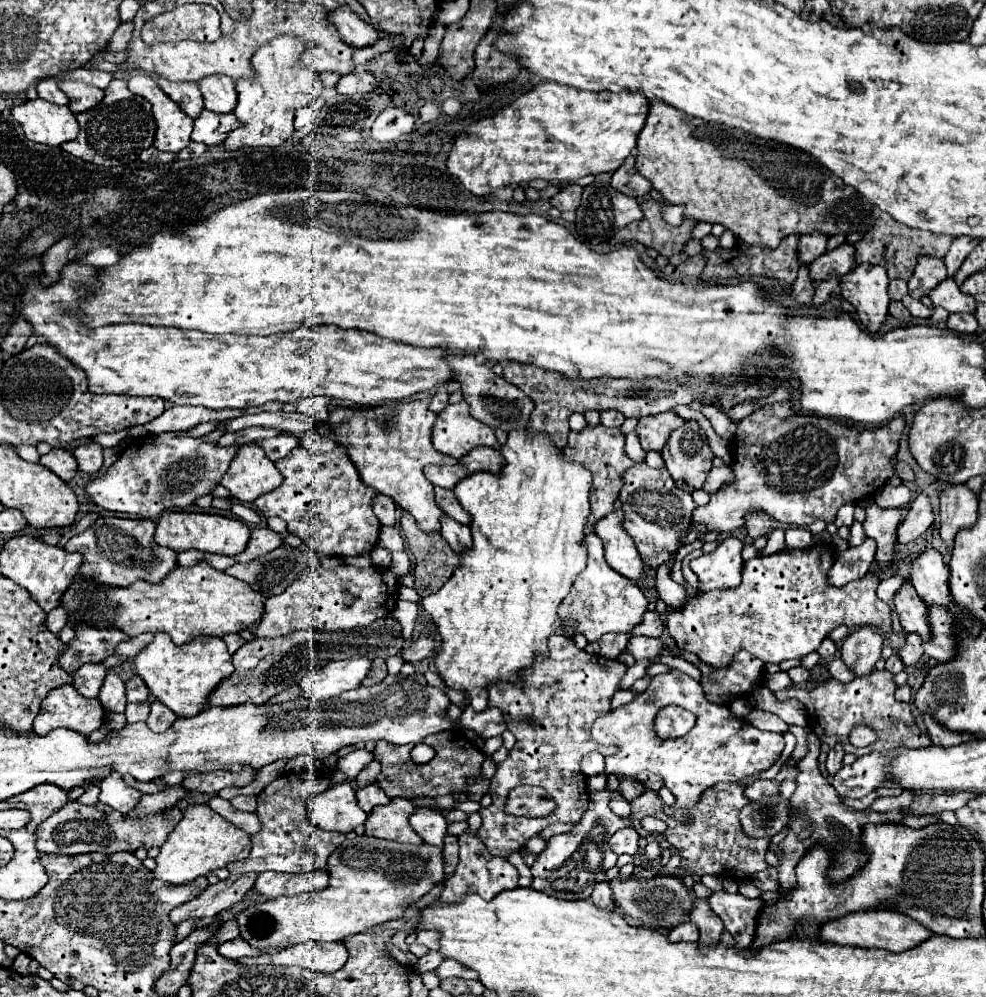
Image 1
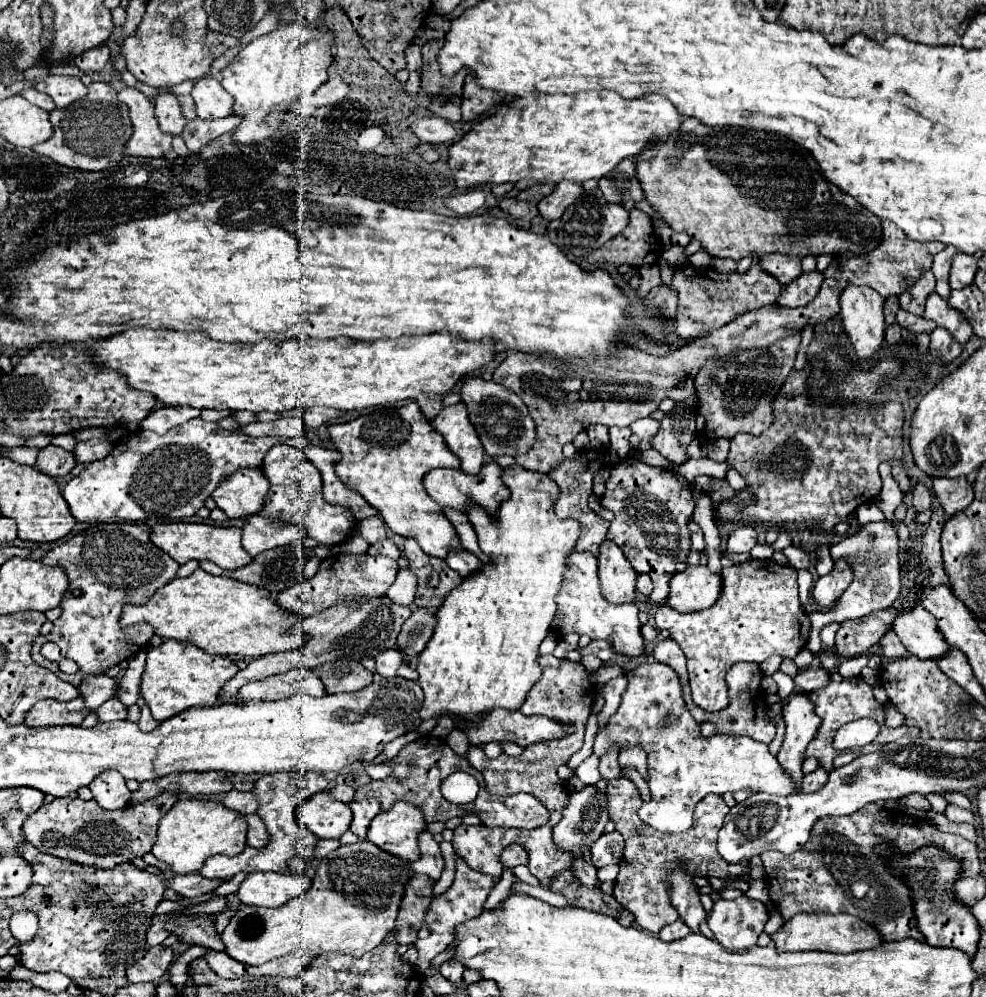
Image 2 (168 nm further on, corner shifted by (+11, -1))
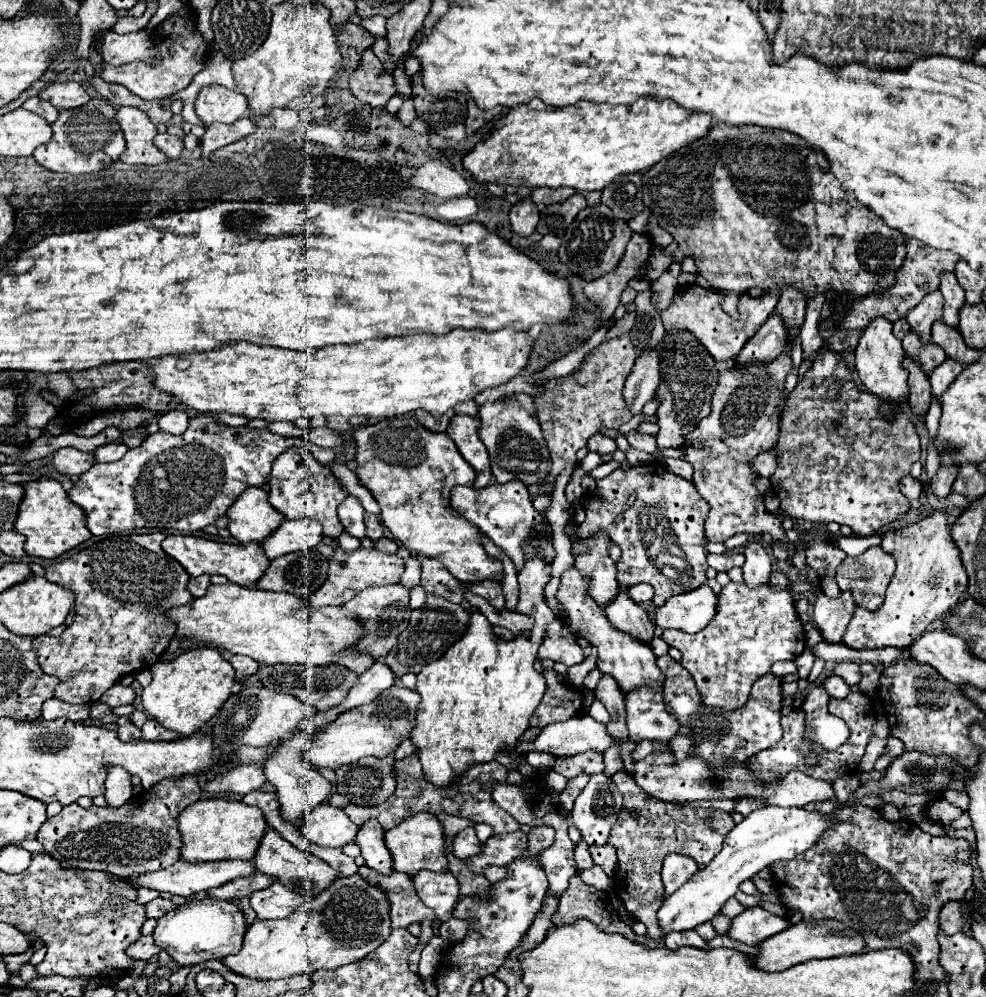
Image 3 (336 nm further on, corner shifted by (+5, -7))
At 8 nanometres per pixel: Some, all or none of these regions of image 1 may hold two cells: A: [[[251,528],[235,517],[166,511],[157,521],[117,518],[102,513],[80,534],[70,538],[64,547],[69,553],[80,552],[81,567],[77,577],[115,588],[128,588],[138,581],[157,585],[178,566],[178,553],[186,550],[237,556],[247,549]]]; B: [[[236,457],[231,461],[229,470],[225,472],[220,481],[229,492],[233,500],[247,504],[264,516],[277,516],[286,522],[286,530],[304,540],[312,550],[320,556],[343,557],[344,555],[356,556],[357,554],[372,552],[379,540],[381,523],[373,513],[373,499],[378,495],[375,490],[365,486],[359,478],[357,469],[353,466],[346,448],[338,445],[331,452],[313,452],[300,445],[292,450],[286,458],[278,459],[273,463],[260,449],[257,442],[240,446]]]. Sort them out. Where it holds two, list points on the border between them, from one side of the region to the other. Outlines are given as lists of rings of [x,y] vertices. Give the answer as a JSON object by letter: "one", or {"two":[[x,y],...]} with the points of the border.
{"A":{"two":[[157,521],[153,538],[161,545],[173,549],[177,553]]},"B":{"two":[[274,463],[274,466],[283,478],[282,482],[274,489],[261,495],[250,505]]}}

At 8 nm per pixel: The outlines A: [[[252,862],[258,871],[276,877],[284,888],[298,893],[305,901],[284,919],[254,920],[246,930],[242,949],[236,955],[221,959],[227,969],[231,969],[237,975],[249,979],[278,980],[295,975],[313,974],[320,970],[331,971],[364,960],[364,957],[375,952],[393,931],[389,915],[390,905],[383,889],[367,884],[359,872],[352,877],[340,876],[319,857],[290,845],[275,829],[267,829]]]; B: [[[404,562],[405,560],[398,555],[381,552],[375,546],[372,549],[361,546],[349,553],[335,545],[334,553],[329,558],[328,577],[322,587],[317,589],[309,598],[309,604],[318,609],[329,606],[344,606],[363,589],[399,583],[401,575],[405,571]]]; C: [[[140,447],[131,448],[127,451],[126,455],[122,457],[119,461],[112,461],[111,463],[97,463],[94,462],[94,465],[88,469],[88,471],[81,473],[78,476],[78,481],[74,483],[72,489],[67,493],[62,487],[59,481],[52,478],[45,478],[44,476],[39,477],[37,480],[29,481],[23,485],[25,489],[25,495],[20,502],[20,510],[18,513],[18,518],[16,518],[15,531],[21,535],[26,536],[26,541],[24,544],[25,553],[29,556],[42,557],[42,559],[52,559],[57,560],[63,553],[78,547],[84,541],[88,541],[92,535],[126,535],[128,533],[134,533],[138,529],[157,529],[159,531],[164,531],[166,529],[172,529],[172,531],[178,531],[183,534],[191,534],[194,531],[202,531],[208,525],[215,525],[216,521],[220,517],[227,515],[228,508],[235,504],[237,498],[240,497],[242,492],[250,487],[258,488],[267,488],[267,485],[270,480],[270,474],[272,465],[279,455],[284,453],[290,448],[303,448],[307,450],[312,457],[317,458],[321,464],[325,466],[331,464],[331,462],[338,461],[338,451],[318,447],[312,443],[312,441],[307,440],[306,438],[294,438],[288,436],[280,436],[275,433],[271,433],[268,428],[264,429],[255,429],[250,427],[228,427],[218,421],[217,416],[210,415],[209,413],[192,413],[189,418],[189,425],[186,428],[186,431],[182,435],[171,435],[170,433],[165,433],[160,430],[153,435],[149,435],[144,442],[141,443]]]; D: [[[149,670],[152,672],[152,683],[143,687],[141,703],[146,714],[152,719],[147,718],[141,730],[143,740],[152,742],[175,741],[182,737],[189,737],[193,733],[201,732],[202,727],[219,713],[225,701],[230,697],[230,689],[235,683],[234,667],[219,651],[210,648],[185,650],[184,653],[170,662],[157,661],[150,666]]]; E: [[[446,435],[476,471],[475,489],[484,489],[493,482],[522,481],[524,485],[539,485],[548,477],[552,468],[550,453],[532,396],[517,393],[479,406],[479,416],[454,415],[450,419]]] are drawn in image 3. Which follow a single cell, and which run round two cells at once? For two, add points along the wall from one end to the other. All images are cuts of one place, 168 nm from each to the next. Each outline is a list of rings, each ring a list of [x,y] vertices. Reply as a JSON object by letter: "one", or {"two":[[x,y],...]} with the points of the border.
{"A":{"two":[[340,877],[337,877],[322,892],[305,900]]},"B":"one","C":{"two":[[68,493],[69,498],[84,512],[87,529],[92,534]]},"D":{"two":[[152,718],[166,728],[175,730],[181,737]]},"E":{"two":[[479,416],[480,427],[478,435],[488,453],[490,472],[494,480]]}}

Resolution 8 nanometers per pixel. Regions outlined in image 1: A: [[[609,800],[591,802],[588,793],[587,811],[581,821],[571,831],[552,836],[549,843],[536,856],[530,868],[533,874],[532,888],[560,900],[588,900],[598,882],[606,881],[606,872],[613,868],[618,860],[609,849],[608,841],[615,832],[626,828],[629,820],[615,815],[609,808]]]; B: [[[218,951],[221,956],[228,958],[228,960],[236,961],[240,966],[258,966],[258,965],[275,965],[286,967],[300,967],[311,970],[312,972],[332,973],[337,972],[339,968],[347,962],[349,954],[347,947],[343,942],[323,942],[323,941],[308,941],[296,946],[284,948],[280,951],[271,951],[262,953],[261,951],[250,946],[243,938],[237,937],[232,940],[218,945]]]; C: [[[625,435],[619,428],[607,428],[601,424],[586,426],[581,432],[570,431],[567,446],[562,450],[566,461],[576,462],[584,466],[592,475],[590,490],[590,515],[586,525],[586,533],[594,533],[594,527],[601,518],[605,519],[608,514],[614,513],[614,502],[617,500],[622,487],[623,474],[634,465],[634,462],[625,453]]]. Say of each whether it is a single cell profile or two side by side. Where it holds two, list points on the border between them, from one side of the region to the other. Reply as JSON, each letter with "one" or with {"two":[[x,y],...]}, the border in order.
{"A":"one","B":{"two":[[262,953],[254,956],[239,957],[235,960]]},"C":"one"}

